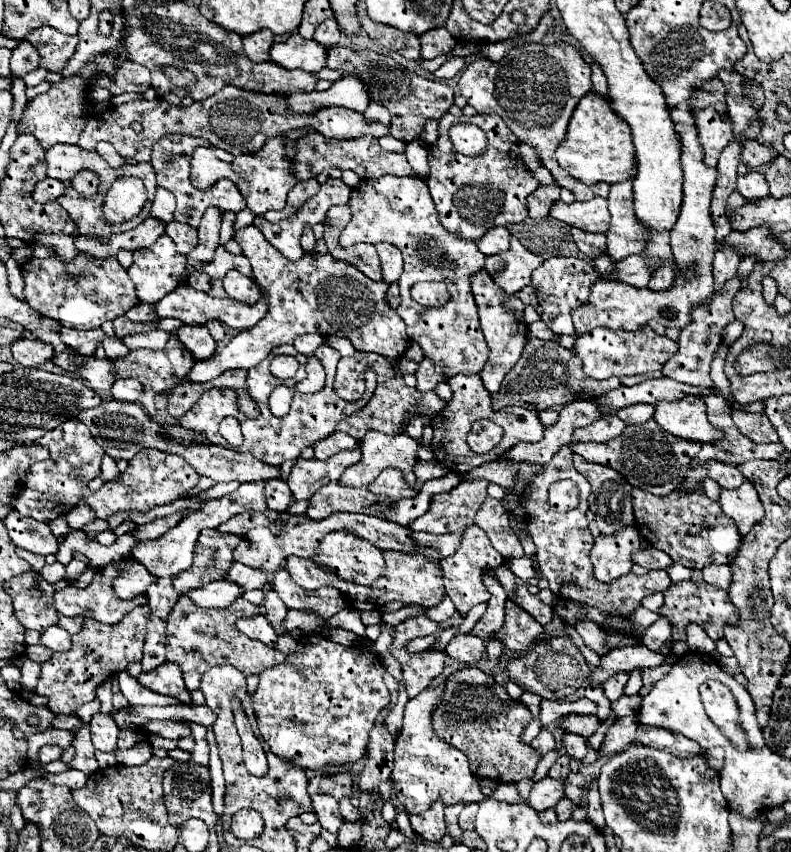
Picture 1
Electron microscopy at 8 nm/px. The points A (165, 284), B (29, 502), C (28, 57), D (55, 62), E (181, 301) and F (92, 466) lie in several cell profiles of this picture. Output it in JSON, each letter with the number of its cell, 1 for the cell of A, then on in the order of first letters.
{"A":1,"B":2,"C":3,"D":4,"E":5,"F":2}

